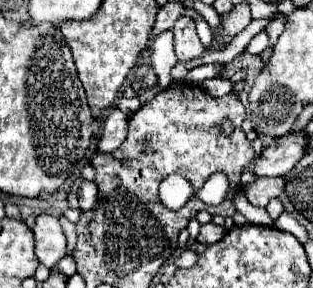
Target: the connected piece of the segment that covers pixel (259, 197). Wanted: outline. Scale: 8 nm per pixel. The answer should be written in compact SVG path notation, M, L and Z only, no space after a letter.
M258 177L252 185L246 187L246 199L252 205L266 207L272 197L280 197L284 193L284 185L284 177Z

